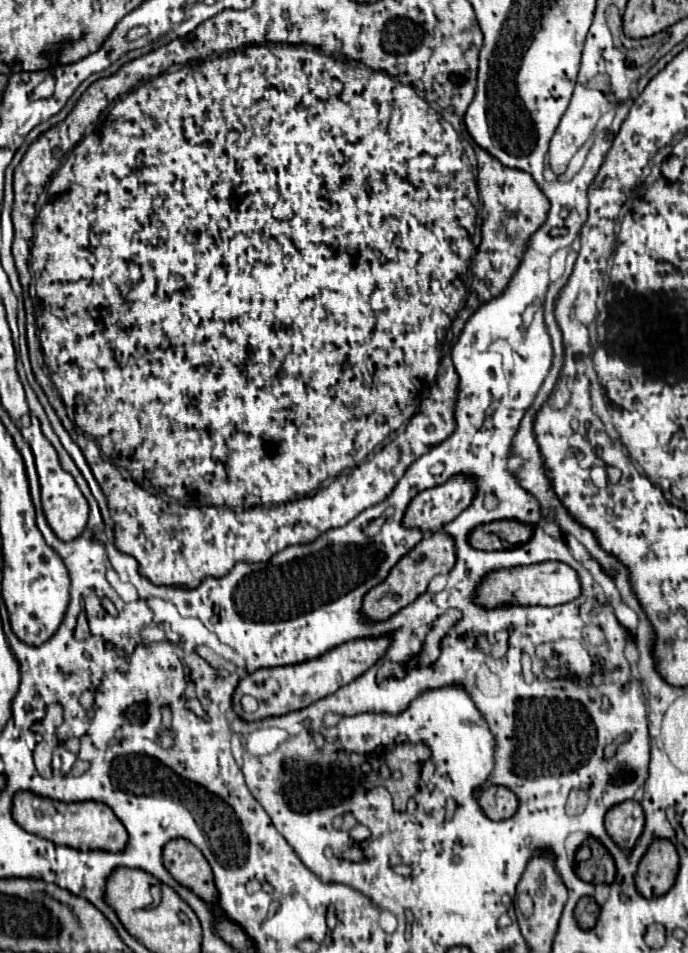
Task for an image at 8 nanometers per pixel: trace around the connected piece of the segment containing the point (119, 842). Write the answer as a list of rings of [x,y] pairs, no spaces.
[[[18,792],[14,798],[14,820],[28,832],[52,840],[54,844],[70,846],[76,850],[106,850],[122,852],[128,842],[128,832],[116,814],[102,802],[58,802],[40,798],[32,792]]]

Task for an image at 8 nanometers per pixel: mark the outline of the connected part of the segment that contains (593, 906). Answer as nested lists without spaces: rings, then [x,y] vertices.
[[[590,896],[580,898],[580,902],[576,904],[576,910],[574,910],[574,918],[576,918],[578,926],[584,930],[590,930],[592,926],[596,926],[598,914],[600,914],[600,906]]]

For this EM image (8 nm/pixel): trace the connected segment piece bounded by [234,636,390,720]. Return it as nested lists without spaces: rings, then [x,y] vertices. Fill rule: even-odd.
[[[388,636],[356,638],[356,640],[350,640],[350,642],[344,642],[344,646],[332,648],[328,654],[322,654],[320,658],[314,658],[314,660],[308,660],[308,662],[302,662],[302,664],[296,664],[296,666],[256,670],[256,672],[252,672],[252,674],[248,674],[246,678],[240,680],[240,684],[236,688],[236,694],[234,694],[234,712],[244,720],[258,720],[258,718],[282,716],[282,714],[306,708],[312,702],[334,694],[340,686],[352,682],[360,674],[364,674],[370,666],[374,666],[384,656],[388,646],[390,646]],[[244,694],[252,694],[258,700],[258,710],[256,712],[252,712],[252,714],[242,712],[240,698]]]

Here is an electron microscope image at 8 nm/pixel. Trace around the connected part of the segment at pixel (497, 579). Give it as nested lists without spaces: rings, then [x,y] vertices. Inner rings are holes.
[[[542,562],[532,566],[520,566],[512,570],[498,570],[490,574],[478,588],[478,604],[486,608],[502,604],[522,604],[522,606],[558,606],[572,602],[582,592],[578,572],[564,562]]]

